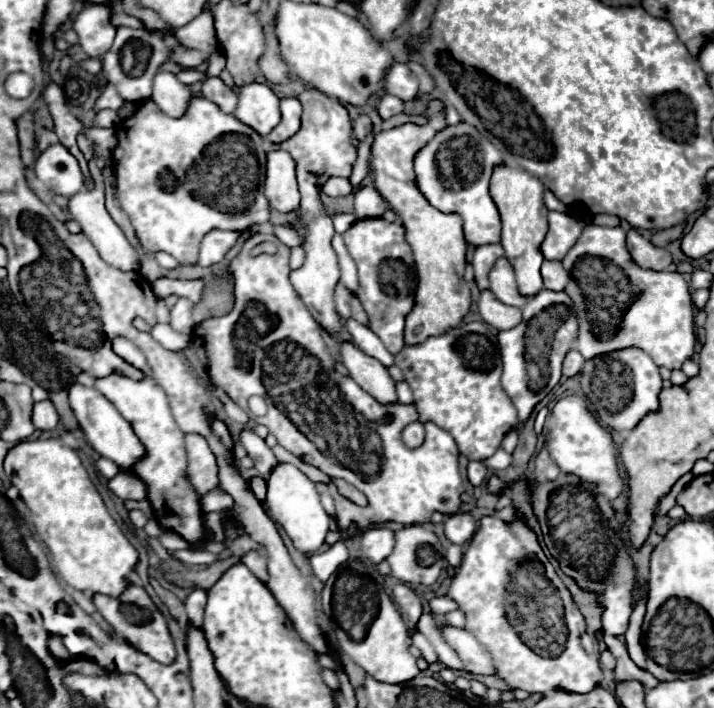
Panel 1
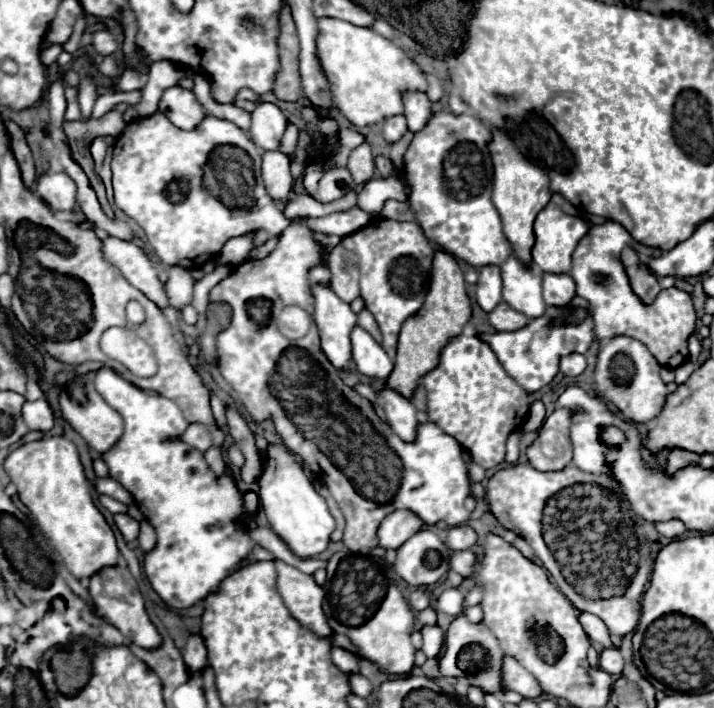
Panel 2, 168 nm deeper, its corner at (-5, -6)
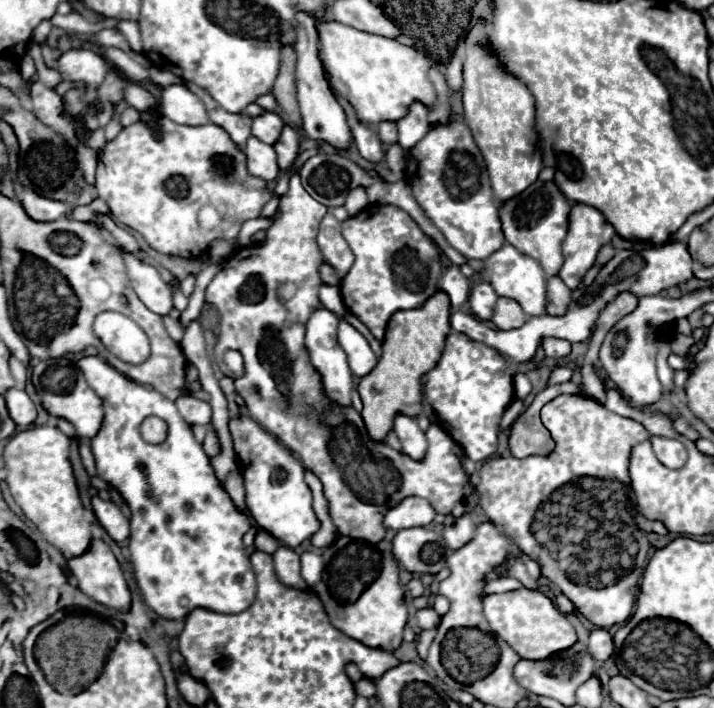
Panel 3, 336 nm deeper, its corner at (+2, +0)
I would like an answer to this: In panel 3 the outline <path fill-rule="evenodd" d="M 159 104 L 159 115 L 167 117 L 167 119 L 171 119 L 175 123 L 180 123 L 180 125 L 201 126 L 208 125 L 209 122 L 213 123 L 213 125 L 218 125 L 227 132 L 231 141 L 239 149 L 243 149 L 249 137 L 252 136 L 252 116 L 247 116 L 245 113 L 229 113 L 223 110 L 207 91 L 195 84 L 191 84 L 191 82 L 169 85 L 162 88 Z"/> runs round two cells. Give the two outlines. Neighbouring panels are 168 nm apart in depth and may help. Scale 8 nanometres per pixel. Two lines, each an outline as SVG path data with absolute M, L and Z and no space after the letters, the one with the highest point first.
M184 82L184 85L193 92L200 101L205 104L210 123L218 125L225 130L229 135L231 141L237 145L237 148L243 149L249 137L252 136L252 116L247 116L245 113L229 113L223 110L215 99L191 82Z
M184 84L162 88L159 115L180 125L201 126L210 122L205 104Z

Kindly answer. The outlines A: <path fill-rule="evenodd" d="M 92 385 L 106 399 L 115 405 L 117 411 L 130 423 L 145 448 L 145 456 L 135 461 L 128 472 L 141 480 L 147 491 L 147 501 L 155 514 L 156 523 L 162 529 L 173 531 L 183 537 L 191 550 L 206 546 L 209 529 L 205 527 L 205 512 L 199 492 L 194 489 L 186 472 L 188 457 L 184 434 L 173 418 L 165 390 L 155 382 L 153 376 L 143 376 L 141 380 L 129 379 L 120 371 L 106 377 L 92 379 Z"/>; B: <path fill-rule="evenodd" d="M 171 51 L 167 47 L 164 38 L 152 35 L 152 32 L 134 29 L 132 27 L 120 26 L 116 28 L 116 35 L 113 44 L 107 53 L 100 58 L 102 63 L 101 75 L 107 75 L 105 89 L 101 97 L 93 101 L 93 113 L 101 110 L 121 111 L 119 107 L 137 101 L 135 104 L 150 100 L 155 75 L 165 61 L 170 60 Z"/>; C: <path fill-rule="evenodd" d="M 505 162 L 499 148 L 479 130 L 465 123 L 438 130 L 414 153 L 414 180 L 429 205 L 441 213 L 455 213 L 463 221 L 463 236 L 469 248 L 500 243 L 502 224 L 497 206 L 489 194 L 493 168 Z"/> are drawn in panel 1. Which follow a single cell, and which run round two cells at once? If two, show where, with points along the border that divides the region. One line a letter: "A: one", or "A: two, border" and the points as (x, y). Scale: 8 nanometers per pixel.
A: one
B: two, border (105, 81), (111, 82), (118, 94), (127, 103)
C: one

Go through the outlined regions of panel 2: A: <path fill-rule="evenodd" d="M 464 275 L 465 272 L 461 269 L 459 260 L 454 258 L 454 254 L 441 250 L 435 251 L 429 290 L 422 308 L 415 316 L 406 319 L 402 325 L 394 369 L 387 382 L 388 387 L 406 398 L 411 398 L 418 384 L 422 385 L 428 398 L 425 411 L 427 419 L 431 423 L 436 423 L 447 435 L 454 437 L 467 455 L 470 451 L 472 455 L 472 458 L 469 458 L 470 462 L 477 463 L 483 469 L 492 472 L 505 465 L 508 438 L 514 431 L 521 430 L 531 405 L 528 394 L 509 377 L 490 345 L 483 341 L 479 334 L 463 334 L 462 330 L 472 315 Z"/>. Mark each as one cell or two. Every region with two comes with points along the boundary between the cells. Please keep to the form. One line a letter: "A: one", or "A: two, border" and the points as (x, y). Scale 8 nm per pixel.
A: two, border (462, 334), (454, 336), (444, 345), (439, 351), (437, 363), (418, 380), (419, 383)

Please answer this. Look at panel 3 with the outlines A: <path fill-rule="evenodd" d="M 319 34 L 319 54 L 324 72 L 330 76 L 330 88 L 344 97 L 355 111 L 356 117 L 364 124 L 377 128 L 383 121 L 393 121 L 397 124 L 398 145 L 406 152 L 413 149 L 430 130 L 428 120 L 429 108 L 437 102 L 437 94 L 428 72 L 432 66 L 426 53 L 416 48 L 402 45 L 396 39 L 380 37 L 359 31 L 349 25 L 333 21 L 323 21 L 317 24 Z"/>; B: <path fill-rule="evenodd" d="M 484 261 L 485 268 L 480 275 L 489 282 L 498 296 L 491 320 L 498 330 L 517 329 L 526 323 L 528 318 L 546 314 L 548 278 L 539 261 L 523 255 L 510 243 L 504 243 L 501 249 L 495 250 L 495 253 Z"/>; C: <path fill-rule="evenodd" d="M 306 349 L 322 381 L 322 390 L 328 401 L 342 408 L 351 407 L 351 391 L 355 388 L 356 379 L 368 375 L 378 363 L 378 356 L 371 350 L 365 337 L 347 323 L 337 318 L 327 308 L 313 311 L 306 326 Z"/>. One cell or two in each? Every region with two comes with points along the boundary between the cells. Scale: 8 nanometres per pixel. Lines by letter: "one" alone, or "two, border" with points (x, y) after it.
A: two, border (428, 109), (416, 101), (408, 108), (408, 112), (396, 122)
B: two, border (498, 297), (507, 296), (513, 299), (528, 317)
C: two, border (340, 318), (336, 330), (336, 339), (346, 354), (348, 367), (355, 379)

